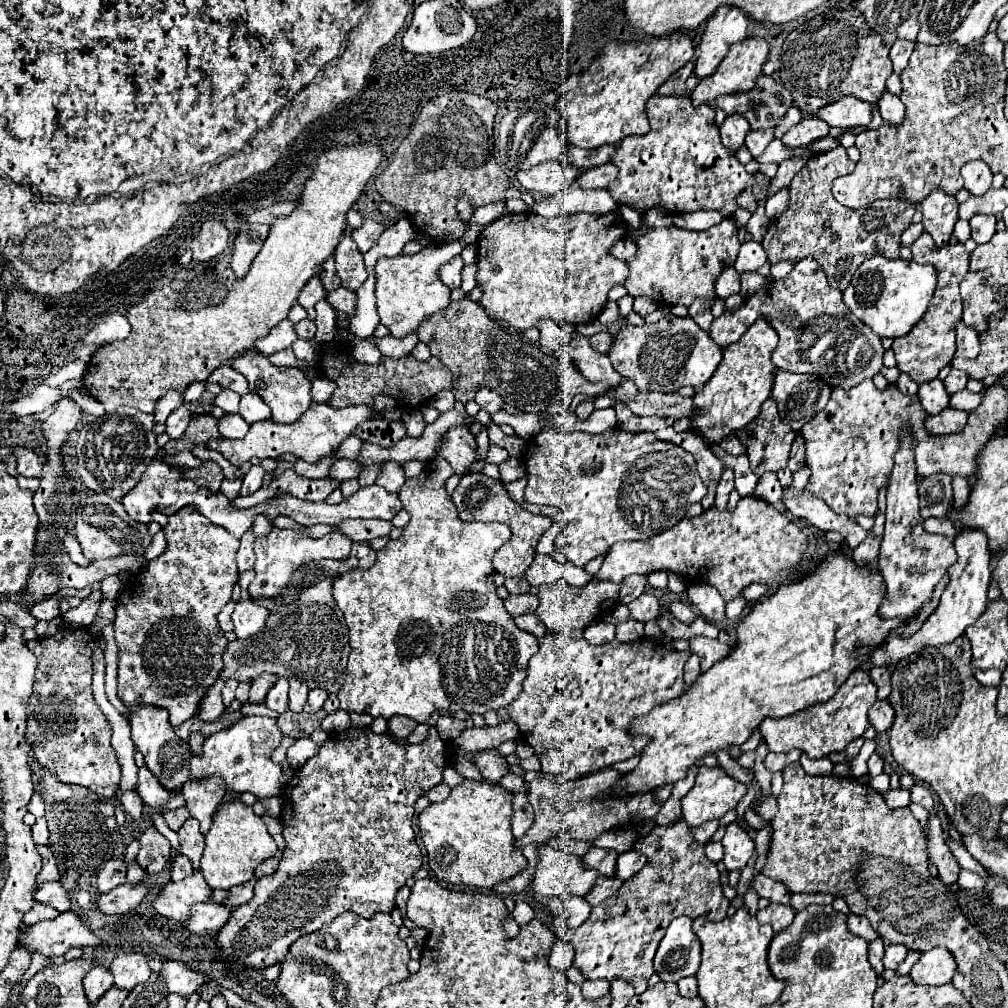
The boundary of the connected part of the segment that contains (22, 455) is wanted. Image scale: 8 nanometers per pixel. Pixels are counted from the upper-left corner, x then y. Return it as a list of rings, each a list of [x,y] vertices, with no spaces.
[[[15,447],[11,451],[17,457],[17,471],[23,477],[39,477],[43,461],[39,455],[35,455],[31,449],[27,447]]]

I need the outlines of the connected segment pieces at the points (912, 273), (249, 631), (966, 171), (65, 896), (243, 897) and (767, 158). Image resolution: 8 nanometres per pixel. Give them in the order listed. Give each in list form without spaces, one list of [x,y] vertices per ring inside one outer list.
[[[871,257],[863,261],[849,287],[843,291],[845,305],[879,337],[903,337],[927,311],[927,305],[935,289],[935,269],[929,265],[919,265],[915,261]]]
[[[251,599],[249,601],[239,601],[233,615],[231,615],[233,625],[235,625],[233,631],[239,639],[251,637],[265,627],[267,617],[269,617],[269,611],[261,605],[257,605],[255,601],[251,601]]]
[[[969,161],[963,165],[961,169],[961,175],[965,179],[965,189],[971,193],[971,195],[983,195],[989,187],[991,187],[991,179],[993,179],[993,173],[989,169],[987,163],[983,161]]]
[[[59,881],[43,883],[43,885],[37,889],[37,893],[35,893],[35,901],[53,907],[53,909],[57,909],[59,913],[63,913],[63,911],[67,911],[67,909],[71,907],[69,893],[61,887]]]
[[[255,879],[247,881],[247,883],[243,883],[243,885],[235,885],[233,889],[229,889],[229,895],[227,895],[227,899],[223,901],[223,905],[233,911],[233,909],[237,909],[237,905],[247,903],[247,901],[253,897],[253,885],[255,885]]]
[[[774,138],[765,151],[755,160],[758,163],[777,163],[793,157],[809,156],[811,151],[808,147],[798,147],[797,149],[787,149],[780,139]]]

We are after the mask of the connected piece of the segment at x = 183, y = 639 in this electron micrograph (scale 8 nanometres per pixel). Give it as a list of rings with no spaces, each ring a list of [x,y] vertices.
[[[183,507],[181,511],[169,515],[163,527],[167,537],[167,551],[149,561],[143,573],[131,575],[123,591],[117,597],[117,617],[113,621],[115,641],[119,645],[119,697],[127,707],[151,705],[163,707],[169,713],[169,723],[173,727],[181,725],[197,713],[199,701],[205,691],[217,681],[217,671],[221,671],[221,653],[225,651],[227,639],[217,623],[217,613],[231,601],[231,589],[237,581],[235,553],[239,549],[239,539],[227,529],[211,523],[197,511],[197,507]]]

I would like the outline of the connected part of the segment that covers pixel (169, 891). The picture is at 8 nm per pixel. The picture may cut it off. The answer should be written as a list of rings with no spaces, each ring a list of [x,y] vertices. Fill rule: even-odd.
[[[195,871],[183,881],[167,881],[153,899],[153,909],[167,919],[185,921],[189,919],[189,909],[195,903],[209,901],[209,895],[211,889],[205,883],[201,871]]]

